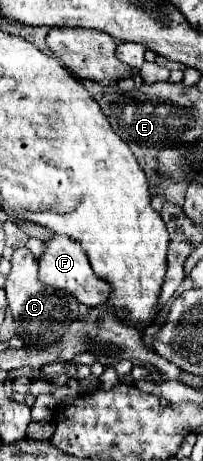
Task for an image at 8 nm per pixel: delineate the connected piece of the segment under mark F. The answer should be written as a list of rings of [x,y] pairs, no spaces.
[[[55,235],[51,241],[45,243],[45,253],[39,259],[39,279],[45,285],[69,289],[87,307],[97,307],[97,305],[107,303],[109,293],[111,293],[111,285],[93,273],[81,245],[77,241],[71,241],[65,235]]]

